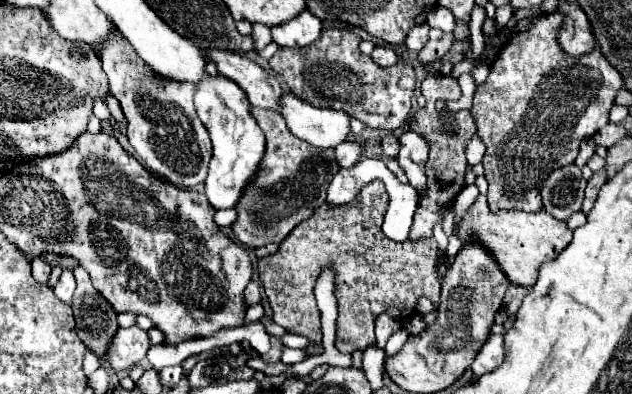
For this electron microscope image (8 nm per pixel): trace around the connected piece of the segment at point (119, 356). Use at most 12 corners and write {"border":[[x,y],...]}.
{"border":[[138,326],[118,328],[102,358],[114,372],[130,370],[150,348]]}

